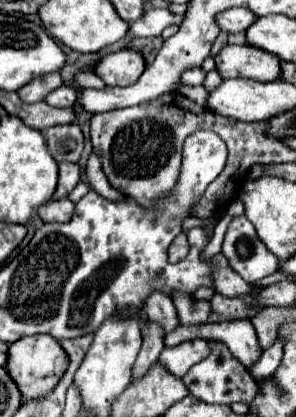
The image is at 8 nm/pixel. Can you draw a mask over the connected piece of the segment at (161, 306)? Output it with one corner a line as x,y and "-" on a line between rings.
153,291
153,293
145,299
143,315
145,315
147,319
153,319
153,321
161,323
167,333
179,323
179,319
175,317
175,307
173,307
171,297
169,297
169,295
163,295
161,291

